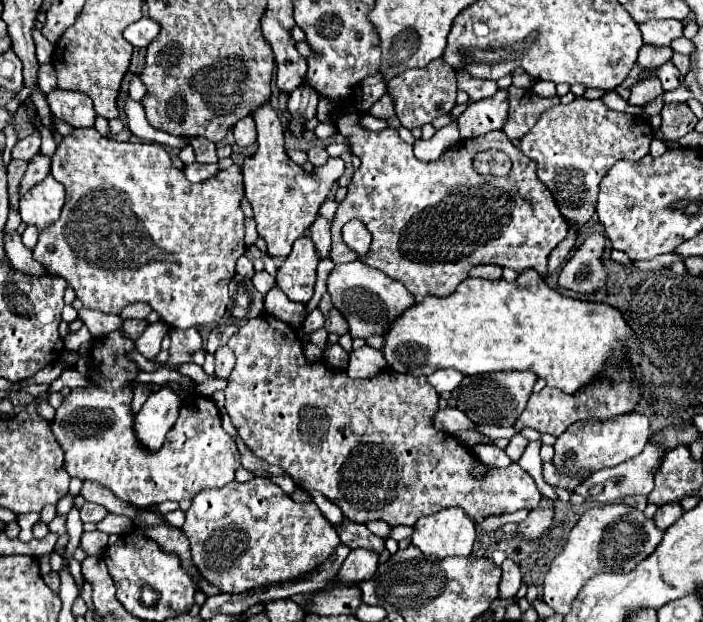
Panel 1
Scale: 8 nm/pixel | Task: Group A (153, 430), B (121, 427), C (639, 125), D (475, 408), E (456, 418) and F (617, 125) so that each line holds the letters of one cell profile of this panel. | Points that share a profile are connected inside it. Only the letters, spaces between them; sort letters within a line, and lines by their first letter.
A
B
C F
D
E

